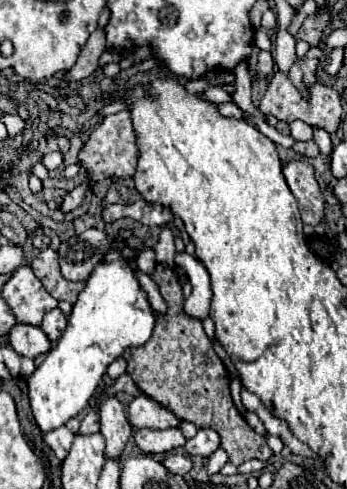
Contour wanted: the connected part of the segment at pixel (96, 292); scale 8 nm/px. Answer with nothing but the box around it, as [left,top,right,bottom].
[29,230,155,434]

